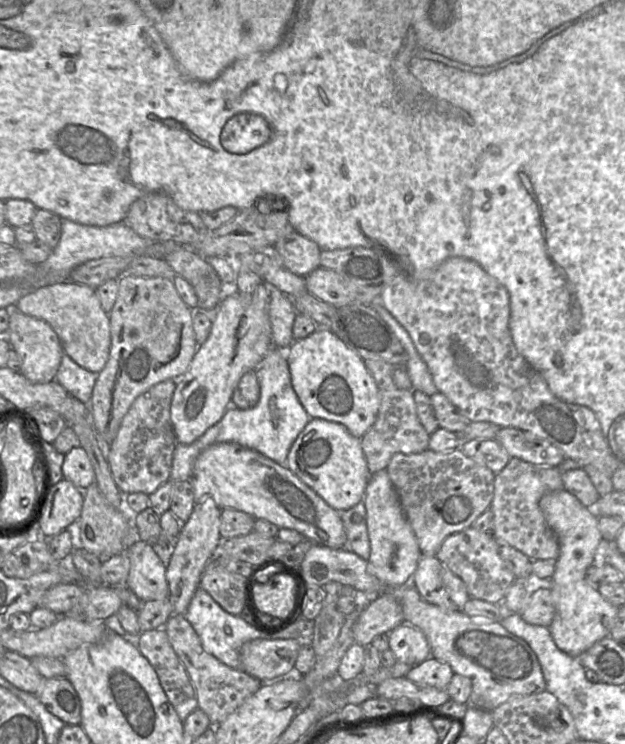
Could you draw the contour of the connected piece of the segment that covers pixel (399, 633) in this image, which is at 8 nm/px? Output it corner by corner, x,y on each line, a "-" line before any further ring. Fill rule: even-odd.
403,623
389,632
388,645
398,662
411,666
422,663
430,656
425,635
408,623

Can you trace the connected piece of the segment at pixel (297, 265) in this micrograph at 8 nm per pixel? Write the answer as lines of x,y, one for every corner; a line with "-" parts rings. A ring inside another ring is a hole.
291,232
275,244
285,267
292,273
306,277
320,266
322,249
317,243
299,234

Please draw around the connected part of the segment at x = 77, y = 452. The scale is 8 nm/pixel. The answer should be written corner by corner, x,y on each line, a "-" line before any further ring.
81,447
72,448
64,456
63,477
78,489
85,490
95,483
95,472
87,452

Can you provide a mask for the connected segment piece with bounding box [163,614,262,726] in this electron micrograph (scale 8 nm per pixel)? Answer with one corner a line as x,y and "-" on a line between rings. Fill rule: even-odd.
173,614
165,623
163,629
167,633
169,643
184,665
194,687
198,708
208,716
211,726
223,722
228,715
233,713
262,686
258,679
247,674
242,669
230,668
213,655
207,653
203,649
197,633
184,615

